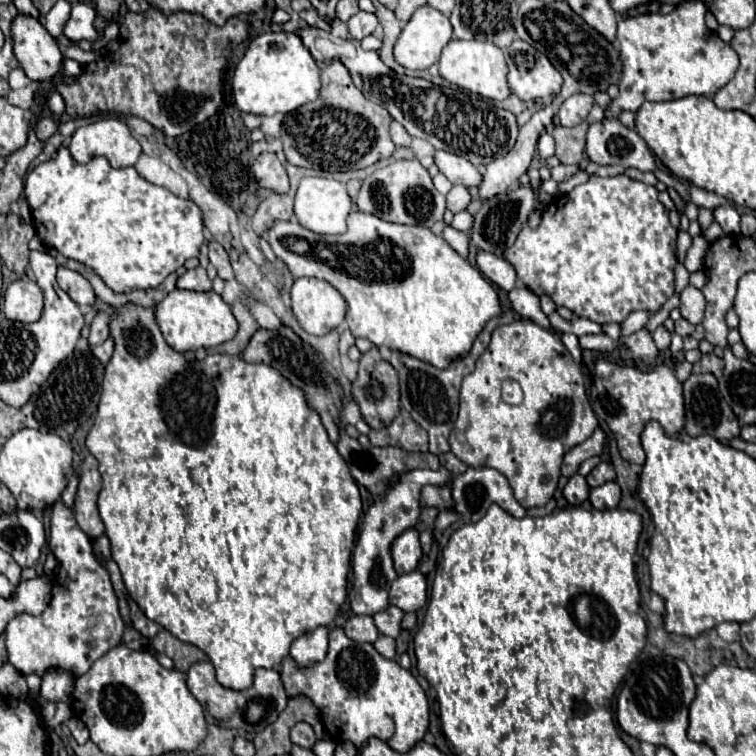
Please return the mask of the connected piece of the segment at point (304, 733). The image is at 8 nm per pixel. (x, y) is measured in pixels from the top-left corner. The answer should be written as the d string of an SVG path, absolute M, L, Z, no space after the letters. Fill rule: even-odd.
M297 723L293 729L291 729L291 741L299 747L305 747L305 749L311 749L315 745L315 733L313 733L313 727L309 723Z

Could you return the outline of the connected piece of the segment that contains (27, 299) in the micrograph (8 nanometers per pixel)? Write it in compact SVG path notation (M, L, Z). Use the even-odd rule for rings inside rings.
M29 279L11 283L5 291L3 313L7 319L21 323L35 323L43 313L43 291Z

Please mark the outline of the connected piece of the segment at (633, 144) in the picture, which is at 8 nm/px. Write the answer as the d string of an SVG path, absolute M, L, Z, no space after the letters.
M603 119L601 123L589 125L587 131L587 159L595 165L623 165L635 167L639 171L655 171L655 159L645 141L637 135L637 131L621 125L617 119Z

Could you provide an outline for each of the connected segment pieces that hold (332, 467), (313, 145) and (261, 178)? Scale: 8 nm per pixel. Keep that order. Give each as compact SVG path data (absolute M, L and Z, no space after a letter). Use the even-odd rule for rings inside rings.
M125 303L121 307L113 307L111 313L113 319L109 329L115 341L115 351L105 365L101 401L93 417L93 427L85 439L87 449L99 461L99 473L103 477L99 515L111 541L111 557L121 569L129 595L141 605L143 613L151 621L163 625L177 639L205 651L217 671L217 681L223 687L235 691L249 689L259 667L277 667L289 655L289 647L297 637L317 627L327 627L335 621L337 611L347 597L351 551L355 545L357 521L363 509L357 483L345 461L341 461L335 445L329 441L317 411L307 405L303 391L291 385L291 381L277 369L247 363L239 355L207 355L203 361L191 365L181 353L173 351L165 343L155 321L153 307Z
M333 59L321 71L321 93L313 103L285 115L281 139L283 151L291 165L319 171L349 171L363 169L379 159L393 155L395 145L389 137L391 115L383 105L377 105L353 85L349 71L341 61Z
M261 153L253 163L253 173L263 189L271 189L275 193L287 193L289 191L289 177L275 153Z

